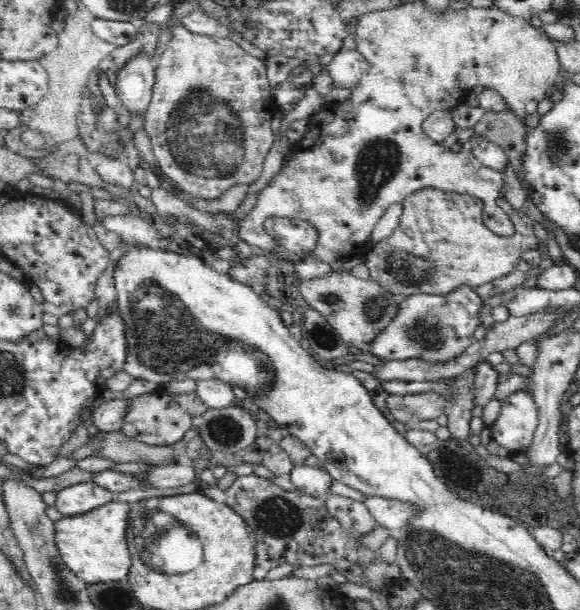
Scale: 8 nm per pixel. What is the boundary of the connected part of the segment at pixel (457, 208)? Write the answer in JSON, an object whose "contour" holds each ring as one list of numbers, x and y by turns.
{"contour":[[429,186,421,188,401,201,402,214,399,216,399,225,393,233,370,247,371,256,364,255,364,262,369,269,369,278,378,282,385,290,402,297,415,294,441,295,453,292,457,287,471,287,475,290,492,280,507,276,517,270,516,264,521,260,526,250,540,248,540,241,535,237,535,221,527,215,525,209,515,209,502,196,497,198,497,205,505,211,513,223,515,232,511,236,499,236,489,230,482,221,484,202,476,196,455,192,454,190,439,190]]}

